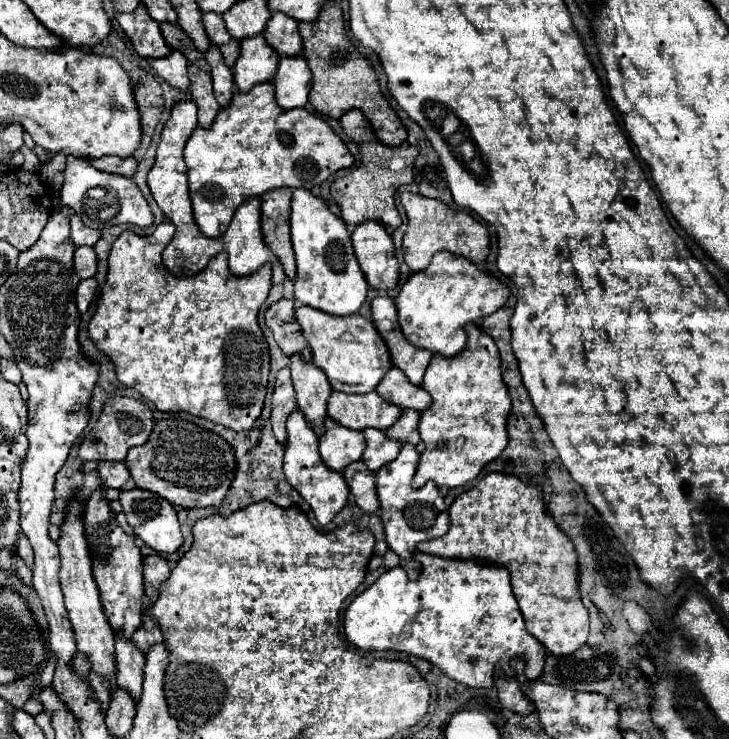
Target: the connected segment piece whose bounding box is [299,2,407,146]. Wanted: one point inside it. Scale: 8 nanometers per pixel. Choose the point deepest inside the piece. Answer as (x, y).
(342, 80)

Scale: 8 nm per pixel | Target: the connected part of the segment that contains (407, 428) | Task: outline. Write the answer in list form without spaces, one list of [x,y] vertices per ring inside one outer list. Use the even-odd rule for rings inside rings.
[[[403,410],[401,418],[385,430],[387,438],[393,438],[393,440],[399,440],[403,444],[413,444],[415,450],[421,454],[425,450],[421,438],[419,438],[419,432],[417,432],[417,422],[419,422],[419,412],[415,410]]]

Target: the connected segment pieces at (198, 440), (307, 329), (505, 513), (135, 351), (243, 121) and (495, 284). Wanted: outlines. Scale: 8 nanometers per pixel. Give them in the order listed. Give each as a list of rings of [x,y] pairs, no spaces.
[[[175,418],[157,420],[149,442],[133,446],[125,458],[137,488],[165,498],[173,506],[205,508],[219,506],[233,480],[235,458],[229,444],[217,434]]]
[[[299,306],[295,310],[295,316],[311,348],[313,364],[325,372],[333,390],[345,394],[369,394],[377,388],[379,380],[385,376],[385,372],[391,366],[391,358],[385,342],[377,334],[371,320],[359,314],[339,318],[309,306]]]
[[[489,474],[475,488],[457,496],[457,500],[449,508],[451,526],[445,536],[419,542],[417,550],[433,556],[445,558],[483,558],[505,566],[511,572],[513,594],[517,596],[519,610],[525,618],[527,632],[535,636],[553,656],[567,656],[579,650],[589,636],[589,614],[581,602],[577,590],[577,554],[573,544],[565,538],[565,534],[557,528],[551,516],[547,516],[541,490],[535,484],[527,484],[509,474]]]
[[[163,222],[149,236],[139,236],[133,230],[125,230],[125,232],[119,234],[119,238],[113,242],[113,248],[111,248],[111,254],[109,254],[109,272],[107,272],[107,280],[105,280],[101,294],[99,294],[99,300],[97,300],[97,310],[89,320],[89,328],[87,328],[89,338],[93,340],[93,344],[97,346],[99,352],[103,352],[111,358],[111,362],[115,364],[117,380],[127,388],[135,388],[135,392],[139,392],[143,398],[153,402],[157,406],[157,410],[161,410],[161,412],[189,412],[193,416],[205,418],[213,424],[221,424],[221,426],[235,430],[235,432],[251,430],[253,422],[259,418],[259,414],[263,410],[263,400],[265,400],[265,390],[267,390],[267,374],[269,374],[269,348],[267,348],[265,336],[259,330],[257,312],[259,312],[261,304],[265,302],[265,298],[271,290],[271,266],[261,266],[251,276],[235,278],[229,272],[227,254],[221,252],[215,258],[211,258],[211,262],[207,264],[207,268],[201,274],[195,274],[195,276],[189,276],[189,278],[175,278],[165,270],[165,266],[161,262],[161,252],[171,242],[173,232],[175,232],[175,226],[171,222]]]
[[[263,82],[245,94],[237,90],[231,104],[219,110],[211,128],[195,128],[185,144],[185,164],[189,174],[189,196],[193,204],[195,224],[203,236],[217,238],[225,234],[235,210],[243,202],[275,188],[315,190],[337,170],[349,168],[353,164],[353,156],[327,122],[307,112],[305,108],[281,108],[273,96],[273,84]]]
[[[439,252],[433,256],[431,266],[421,272],[413,272],[395,298],[397,320],[403,336],[417,348],[425,348],[433,354],[451,358],[463,352],[467,346],[465,326],[479,322],[499,310],[509,298],[509,288],[487,272],[481,272],[469,260],[451,252]]]

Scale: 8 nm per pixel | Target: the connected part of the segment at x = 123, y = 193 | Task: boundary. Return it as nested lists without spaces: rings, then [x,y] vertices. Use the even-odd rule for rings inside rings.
[[[67,156],[67,168],[63,172],[61,186],[61,202],[69,206],[75,214],[79,214],[79,218],[87,226],[91,224],[91,228],[95,230],[105,230],[115,224],[137,224],[141,228],[147,228],[153,222],[151,208],[131,178],[101,172],[93,168],[87,160],[75,156]]]

